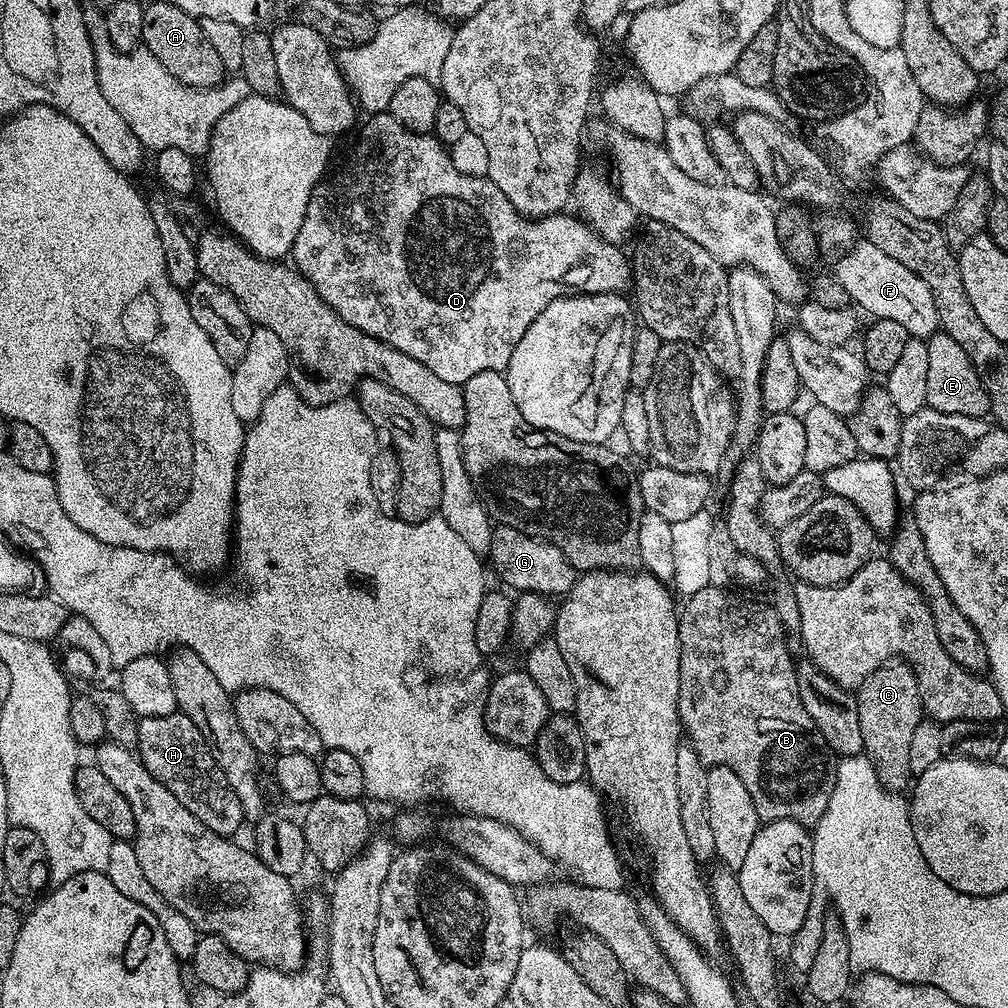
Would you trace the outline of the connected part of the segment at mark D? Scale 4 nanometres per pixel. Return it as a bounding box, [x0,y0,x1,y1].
[290,111,632,386]

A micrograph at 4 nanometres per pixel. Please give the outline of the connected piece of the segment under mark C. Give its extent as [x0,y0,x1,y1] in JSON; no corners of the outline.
[855,658,926,793]

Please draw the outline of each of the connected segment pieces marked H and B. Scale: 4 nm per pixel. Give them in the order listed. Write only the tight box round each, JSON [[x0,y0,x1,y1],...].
[[138,710,246,837],[678,587,838,826]]

